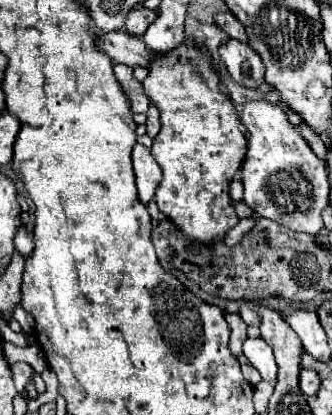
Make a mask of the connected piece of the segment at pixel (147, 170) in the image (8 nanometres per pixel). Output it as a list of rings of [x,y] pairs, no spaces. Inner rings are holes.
[[[143,144],[133,146],[133,168],[137,176],[137,190],[139,190],[139,200],[147,204],[155,196],[155,188],[161,182],[161,168],[151,156],[151,150]]]

